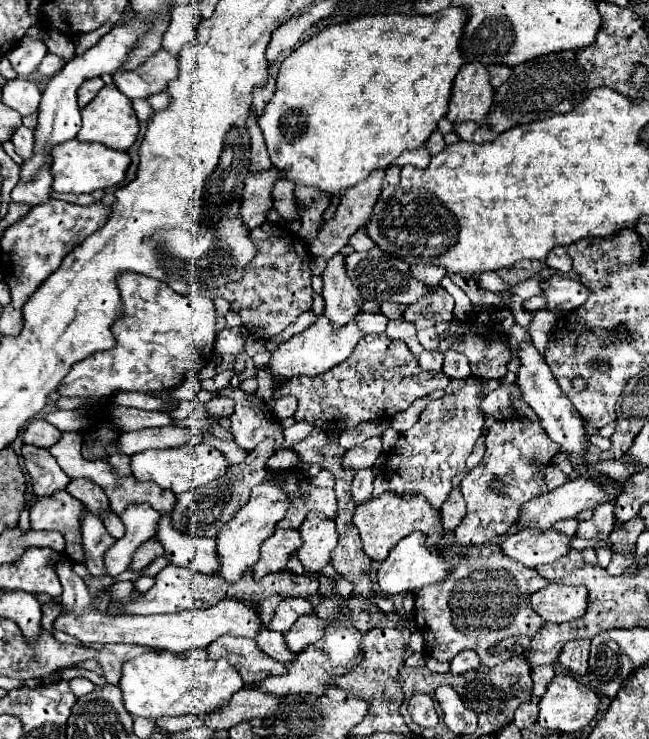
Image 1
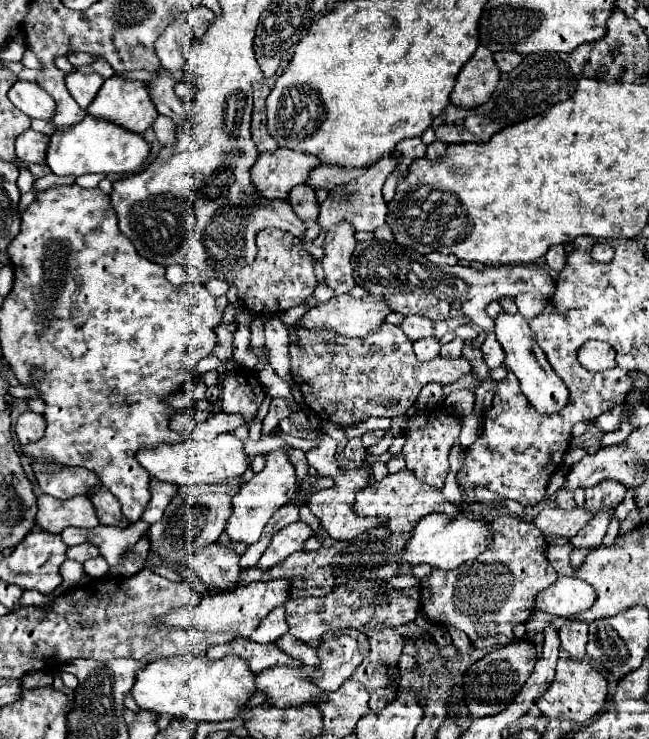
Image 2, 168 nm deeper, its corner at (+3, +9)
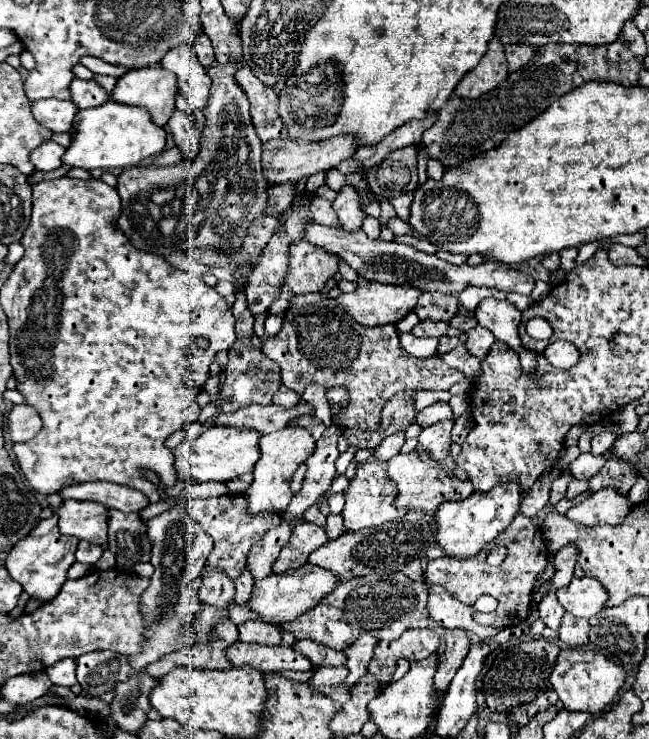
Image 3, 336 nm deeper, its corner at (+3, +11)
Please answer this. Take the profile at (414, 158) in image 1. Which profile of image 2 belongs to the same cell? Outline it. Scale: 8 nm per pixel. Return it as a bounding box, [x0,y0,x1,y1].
[317,156,397,232]

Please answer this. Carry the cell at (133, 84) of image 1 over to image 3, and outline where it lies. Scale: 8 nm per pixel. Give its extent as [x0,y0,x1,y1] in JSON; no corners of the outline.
[167,108,201,160]

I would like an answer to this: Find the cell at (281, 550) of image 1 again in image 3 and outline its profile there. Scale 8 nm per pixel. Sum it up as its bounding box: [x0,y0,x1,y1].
[273,522,327,572]

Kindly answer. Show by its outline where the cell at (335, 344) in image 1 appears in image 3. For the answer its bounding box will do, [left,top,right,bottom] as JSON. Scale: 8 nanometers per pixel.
[337,282,419,326]

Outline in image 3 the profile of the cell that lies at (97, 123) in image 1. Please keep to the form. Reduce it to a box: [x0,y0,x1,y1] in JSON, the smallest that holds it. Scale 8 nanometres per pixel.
[109,66,175,126]

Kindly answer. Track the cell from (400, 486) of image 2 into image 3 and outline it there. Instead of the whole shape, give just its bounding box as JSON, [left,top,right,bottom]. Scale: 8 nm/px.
[389,452,473,514]

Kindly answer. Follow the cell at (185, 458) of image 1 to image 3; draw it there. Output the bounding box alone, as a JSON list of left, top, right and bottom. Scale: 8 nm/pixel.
[174,428,259,482]

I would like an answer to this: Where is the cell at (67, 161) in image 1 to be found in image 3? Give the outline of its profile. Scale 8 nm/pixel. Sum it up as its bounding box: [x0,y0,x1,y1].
[63,100,165,170]

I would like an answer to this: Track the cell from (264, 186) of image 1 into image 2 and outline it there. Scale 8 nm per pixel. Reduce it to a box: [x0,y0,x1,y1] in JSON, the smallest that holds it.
[251,148,319,200]

